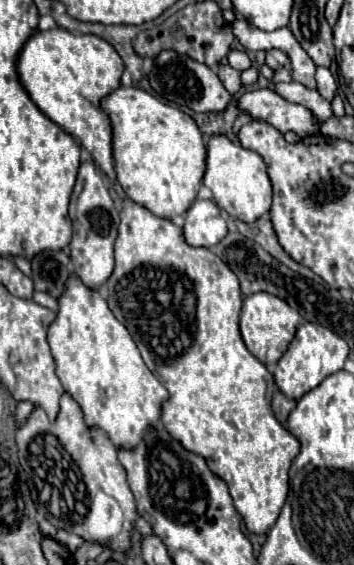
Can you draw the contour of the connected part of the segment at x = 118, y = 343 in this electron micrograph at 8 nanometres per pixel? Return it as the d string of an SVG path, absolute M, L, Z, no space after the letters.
M75 274L69 276L65 282L65 292L57 298L59 310L55 320L49 326L49 346L57 364L57 376L79 406L83 408L83 414L91 426L103 428L113 444L133 448L141 442L147 428L155 426L161 414L161 404L167 400L167 390L163 384L153 376L153 372L145 366L129 330L113 316L107 302L101 298L101 294L93 288L87 288Z

